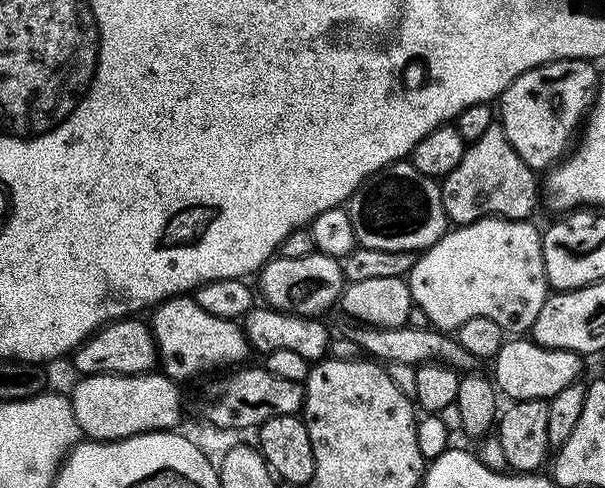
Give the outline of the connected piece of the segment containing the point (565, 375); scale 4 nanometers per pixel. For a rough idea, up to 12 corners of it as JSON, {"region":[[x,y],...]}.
{"region":[[524,336],[494,359],[496,389],[547,400],[581,377],[582,358]]}

